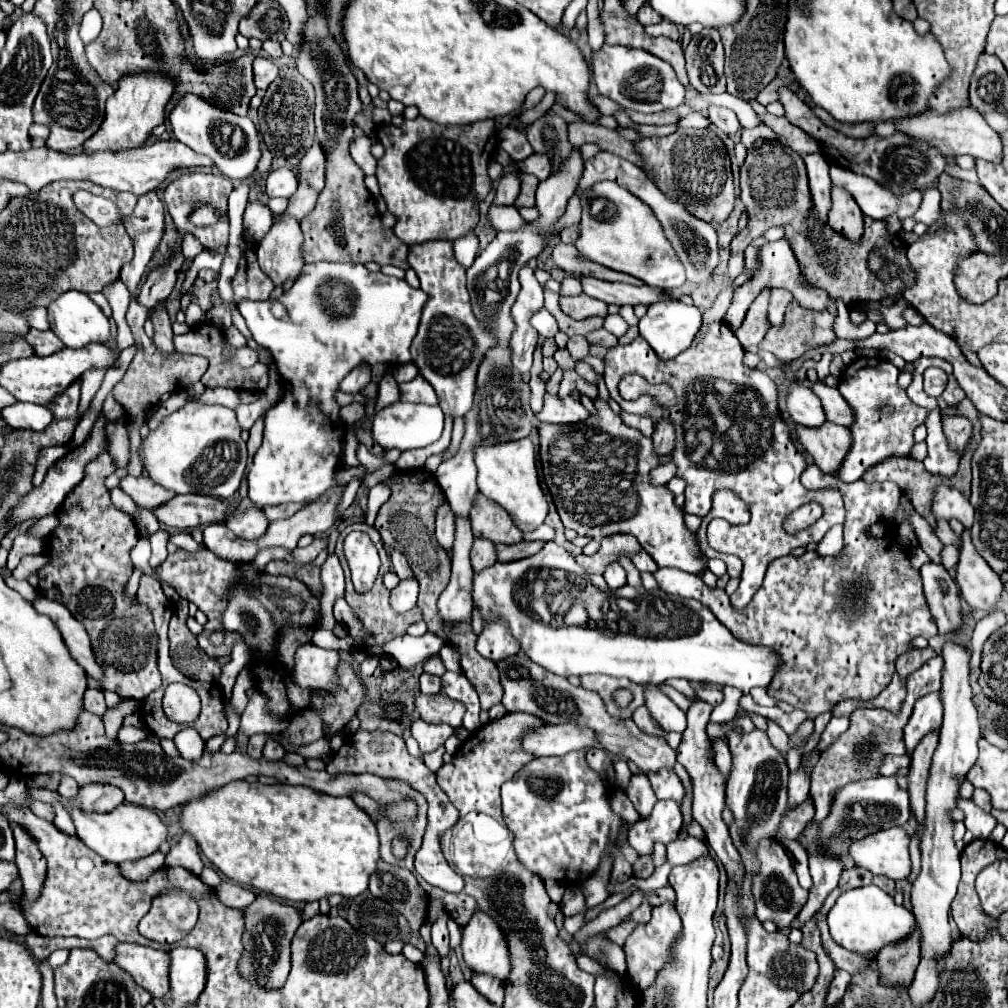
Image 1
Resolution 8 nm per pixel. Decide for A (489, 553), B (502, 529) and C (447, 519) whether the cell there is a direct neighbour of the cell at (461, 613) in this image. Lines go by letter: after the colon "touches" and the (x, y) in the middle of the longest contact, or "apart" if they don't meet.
A: touches (469, 556)
B: touches (471, 527)
C: touches (454, 535)

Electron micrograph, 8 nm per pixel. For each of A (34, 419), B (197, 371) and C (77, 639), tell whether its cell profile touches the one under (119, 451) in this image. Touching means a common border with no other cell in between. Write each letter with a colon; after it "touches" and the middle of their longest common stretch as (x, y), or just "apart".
A: apart
B: touches (128, 444)
C: apart

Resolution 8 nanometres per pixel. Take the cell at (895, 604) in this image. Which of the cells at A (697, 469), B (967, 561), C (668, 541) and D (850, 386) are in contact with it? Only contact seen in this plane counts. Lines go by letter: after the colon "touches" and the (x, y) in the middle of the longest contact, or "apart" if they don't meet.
A: touches (824, 488)
B: apart
C: touches (680, 569)
D: touches (847, 481)

